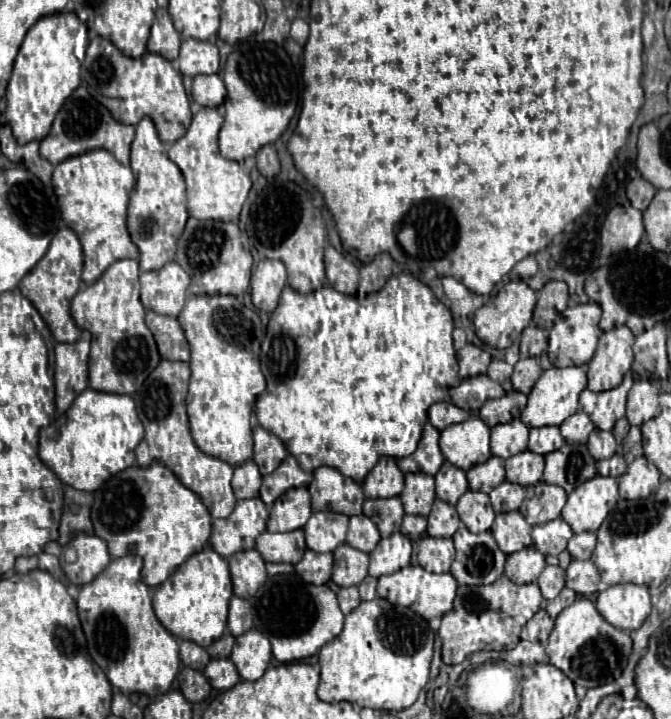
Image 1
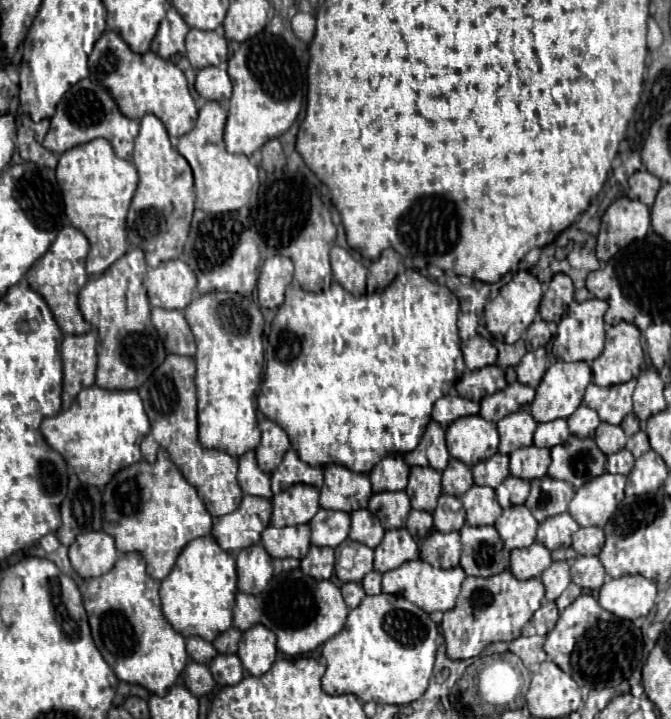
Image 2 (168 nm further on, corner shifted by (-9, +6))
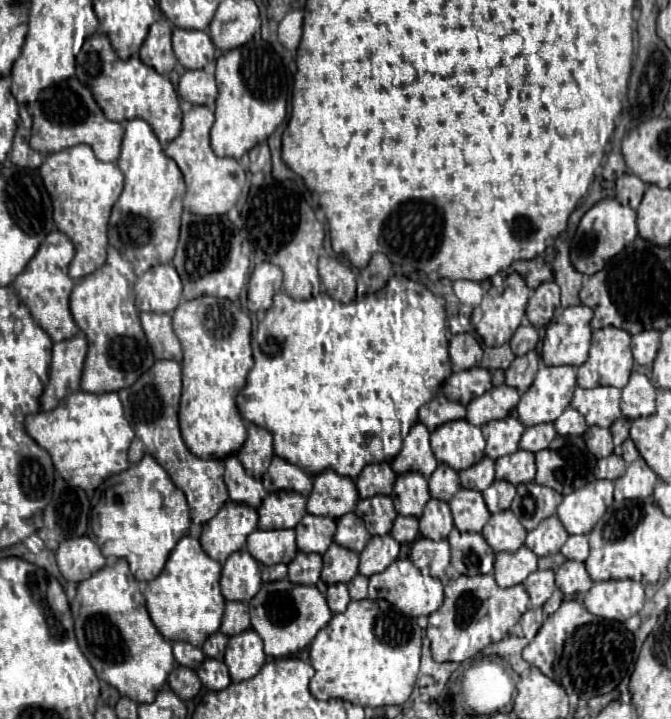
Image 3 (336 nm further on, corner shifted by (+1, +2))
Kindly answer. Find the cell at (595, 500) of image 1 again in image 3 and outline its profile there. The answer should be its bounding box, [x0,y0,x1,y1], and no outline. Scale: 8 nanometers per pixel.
[558,481,612,535]

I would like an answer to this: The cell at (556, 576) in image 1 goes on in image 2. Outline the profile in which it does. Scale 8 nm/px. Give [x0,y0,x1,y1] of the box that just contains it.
[542,561,570,601]

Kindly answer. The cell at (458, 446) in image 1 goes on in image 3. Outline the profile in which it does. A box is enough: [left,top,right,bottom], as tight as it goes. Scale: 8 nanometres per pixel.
[430,419,484,471]

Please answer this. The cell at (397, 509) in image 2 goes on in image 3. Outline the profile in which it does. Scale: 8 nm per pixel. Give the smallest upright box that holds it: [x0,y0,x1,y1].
[356,495,398,535]

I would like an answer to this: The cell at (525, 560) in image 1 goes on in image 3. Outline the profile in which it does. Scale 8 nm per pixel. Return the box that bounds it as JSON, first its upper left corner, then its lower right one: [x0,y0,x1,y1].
[494,547,538,587]

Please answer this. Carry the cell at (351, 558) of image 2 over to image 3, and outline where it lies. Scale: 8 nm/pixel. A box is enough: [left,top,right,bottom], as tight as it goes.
[322,543,358,583]

